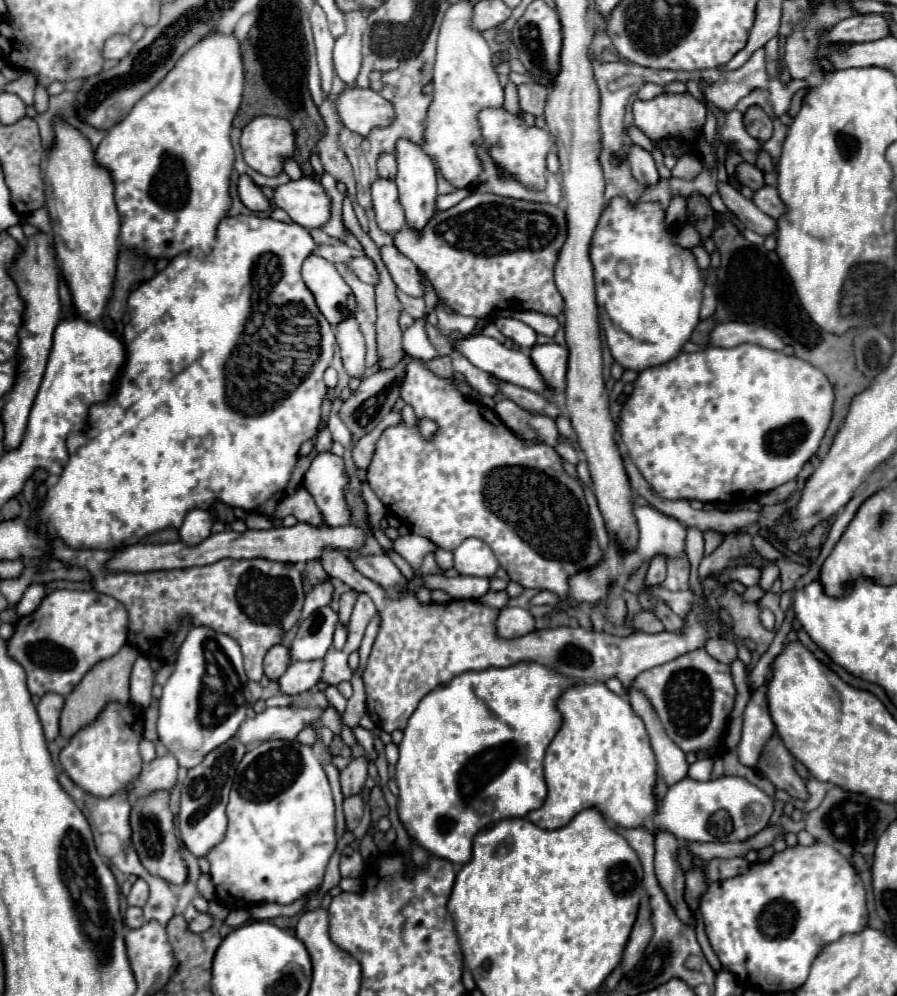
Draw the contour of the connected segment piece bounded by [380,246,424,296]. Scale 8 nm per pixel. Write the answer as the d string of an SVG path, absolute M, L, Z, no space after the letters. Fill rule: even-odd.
M382 246L380 256L382 256L382 262L388 268L394 284L402 292L406 292L408 296L424 296L420 272L412 264L412 260L408 260L402 252L398 252L396 246Z

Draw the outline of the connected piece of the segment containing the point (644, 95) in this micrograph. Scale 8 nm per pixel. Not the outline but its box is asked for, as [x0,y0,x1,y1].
[637,84,666,100]

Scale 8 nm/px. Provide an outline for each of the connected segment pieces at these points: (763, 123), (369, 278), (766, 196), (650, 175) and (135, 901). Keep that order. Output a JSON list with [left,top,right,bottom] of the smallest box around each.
[[744,106,772,140],[350,256,378,286],[752,186,786,218],[628,144,660,186],[128,878,148,906]]

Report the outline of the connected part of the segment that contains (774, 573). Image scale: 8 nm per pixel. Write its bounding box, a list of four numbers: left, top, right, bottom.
[760,562,780,590]

